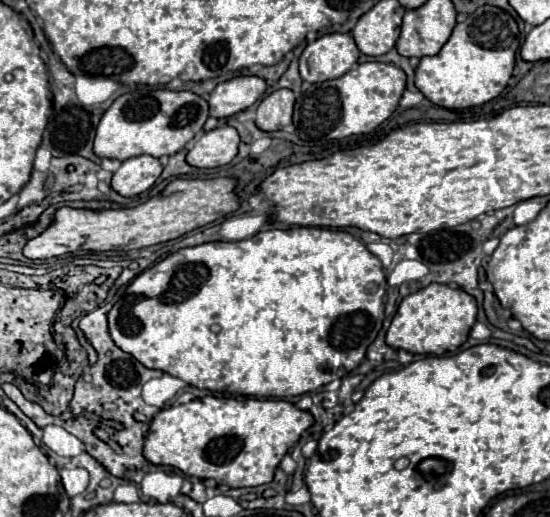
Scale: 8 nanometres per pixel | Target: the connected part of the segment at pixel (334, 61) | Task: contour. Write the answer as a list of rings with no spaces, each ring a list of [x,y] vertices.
[[[326,34],[310,42],[300,56],[300,76],[310,84],[336,80],[358,62],[358,48],[350,34]]]

